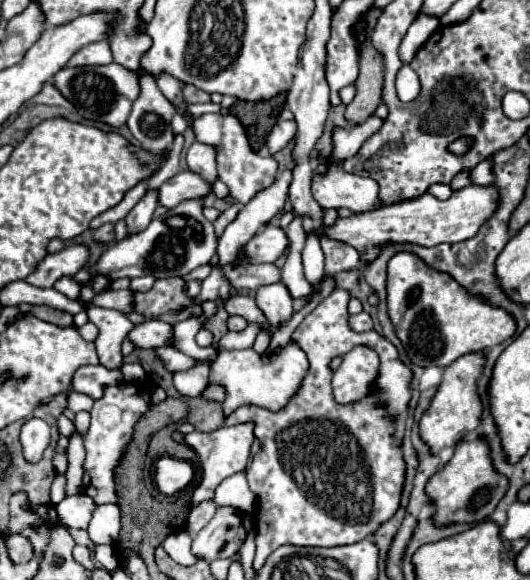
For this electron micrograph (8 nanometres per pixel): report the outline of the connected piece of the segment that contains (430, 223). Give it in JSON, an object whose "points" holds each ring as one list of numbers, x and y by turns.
{"points":[[470,184,462,190,452,192,452,196,444,202,426,192,414,200,402,200,398,204,382,206,372,212,340,218,334,226,324,226,324,232,330,238,352,244,360,252,362,262,368,262,376,258,378,246,382,242,412,242,420,246,436,246,440,242,462,242,474,238,478,234,478,228,482,228,482,224,486,224,486,220,490,220,490,216,494,214,494,204,498,204,498,188,494,188,494,184]]}

